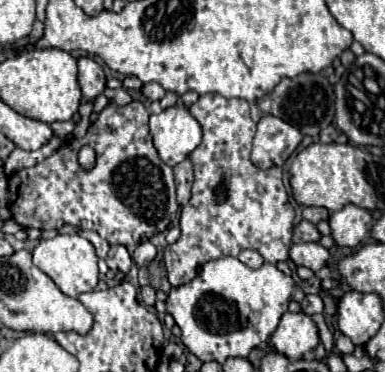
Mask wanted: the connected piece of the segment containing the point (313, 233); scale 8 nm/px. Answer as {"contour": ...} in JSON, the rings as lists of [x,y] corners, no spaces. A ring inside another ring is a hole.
{"contour":[[[301,221],[299,225],[295,225],[293,229],[293,243],[317,242],[321,237],[321,233],[317,231],[317,227],[309,221]]]}

